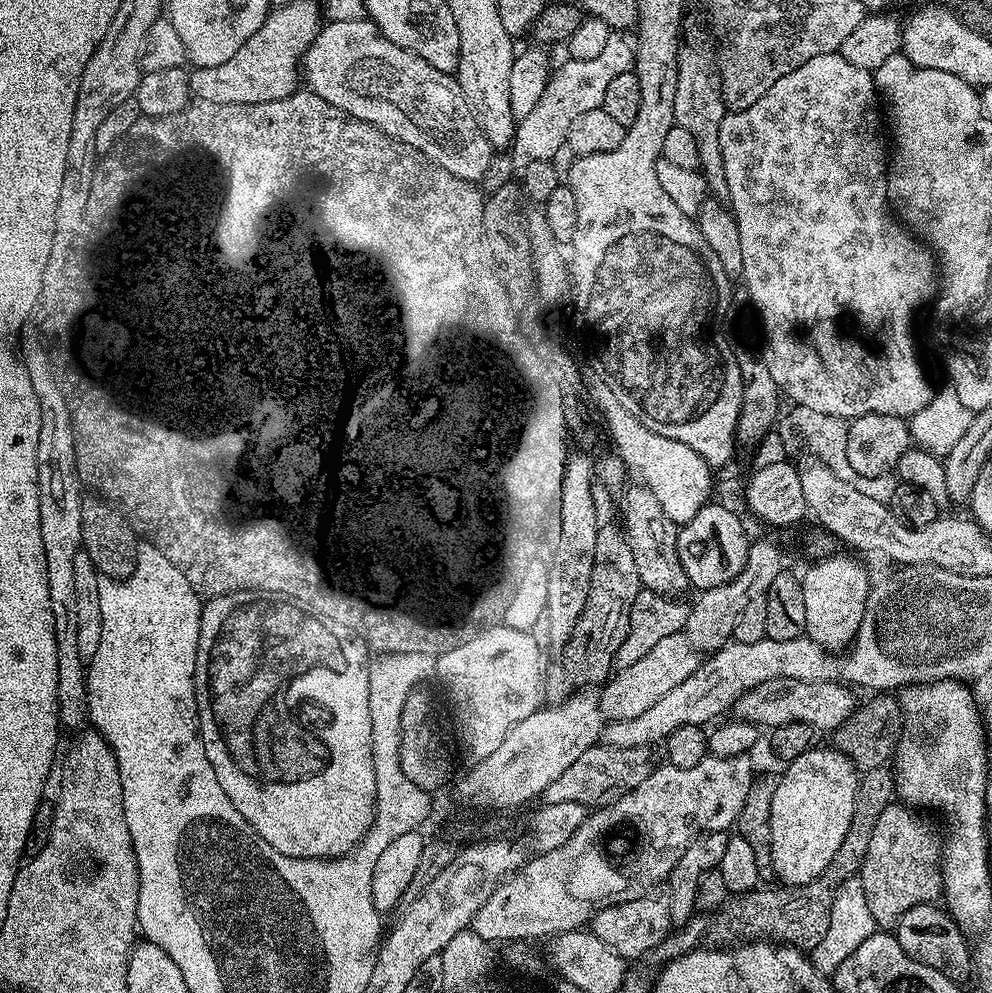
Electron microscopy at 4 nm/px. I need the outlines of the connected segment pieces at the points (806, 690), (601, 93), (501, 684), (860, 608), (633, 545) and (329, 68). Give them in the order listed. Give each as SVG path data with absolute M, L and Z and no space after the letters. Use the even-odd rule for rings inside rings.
M774 678L742 693L730 712L735 719L745 720L764 730L780 728L790 722L806 722L817 733L831 734L857 710L858 700L852 697L852 692L849 685L834 680Z
M614 34L606 38L606 46L594 58L582 60L565 59L565 64L551 73L548 85L538 99L538 104L518 120L516 133L512 143L516 146L516 164L524 167L530 162L550 160L555 161L560 148L565 147L564 139L568 124L574 122L582 114L590 110L598 110L604 107L606 90L618 74L626 74L636 67L636 49L633 41L628 40L624 34ZM544 120L548 120L548 128L544 128Z
M497 626L436 657L436 676L452 699L460 736L473 761L493 754L518 722L541 707L546 664L540 661L540 644L534 637L532 632Z
M833 554L825 560L815 561L812 569L802 576L806 598L806 635L833 654L847 649L858 634L870 591L868 572L855 560L857 557L840 555Z
M632 486L623 493L624 520L622 527L628 537L628 545L634 553L634 563L638 566L641 585L663 596L679 597L679 592L689 591L690 585L682 563L678 558L678 525L666 518L666 510L658 503L658 498L649 488Z
M333 20L325 23L306 50L302 61L302 76L305 81L308 79L307 87L310 91L318 94L318 98L326 98L330 106L338 106L338 110L349 112L354 118L382 130L390 138L408 144L426 159L450 170L450 174L458 178L483 181L494 149L481 130L476 114L468 103L468 96L460 89L455 75L434 70L434 66L418 58L418 54L402 50L402 46L394 46L394 42L390 42L390 38L378 31L371 20Z

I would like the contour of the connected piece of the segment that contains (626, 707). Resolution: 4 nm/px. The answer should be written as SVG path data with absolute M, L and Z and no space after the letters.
M683 632L670 634L670 638L662 638L658 646L653 646L643 658L638 658L634 666L619 669L599 689L600 708L609 721L638 718L638 714L650 710L654 702L658 702L665 694L670 694L674 686L686 682L686 678L690 678L690 674L694 674L694 670L698 670L701 663L701 653L696 651L696 647Z

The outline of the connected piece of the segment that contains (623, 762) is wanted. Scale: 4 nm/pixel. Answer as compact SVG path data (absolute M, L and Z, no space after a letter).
M603 742L596 743L579 755L554 782L550 782L550 786L543 792L543 803L578 802L585 806L599 806L621 798L641 785L652 773L654 762L650 753L648 748L642 746L610 746Z

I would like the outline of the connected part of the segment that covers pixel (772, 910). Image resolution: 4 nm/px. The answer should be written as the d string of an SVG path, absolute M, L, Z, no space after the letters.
M891 767L872 768L863 773L856 791L850 830L846 830L846 838L842 838L842 846L838 846L834 862L826 866L821 876L814 878L814 882L795 886L775 886L776 888L764 888L761 892L749 890L729 899L727 904L711 914L694 914L685 924L669 932L660 944L659 955L675 958L699 949L701 945L720 950L749 938L767 938L769 941L801 950L818 946L818 942L822 942L826 935L826 930L830 930L830 906L836 897L836 890L845 880L859 873L866 858L866 850L870 846L870 834L874 834L874 826L878 823L878 814L882 814L882 810L893 803L895 791L896 781Z

